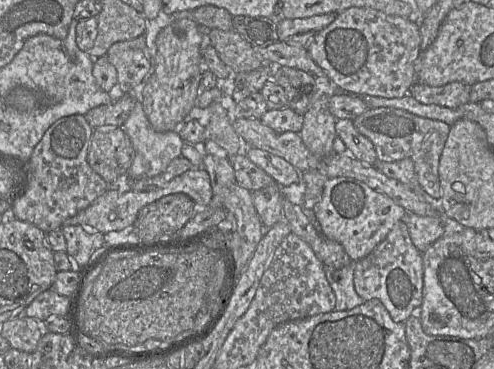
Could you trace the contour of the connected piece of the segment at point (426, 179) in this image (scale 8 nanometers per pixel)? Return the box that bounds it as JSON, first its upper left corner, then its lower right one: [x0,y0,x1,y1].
[353,107,451,200]

